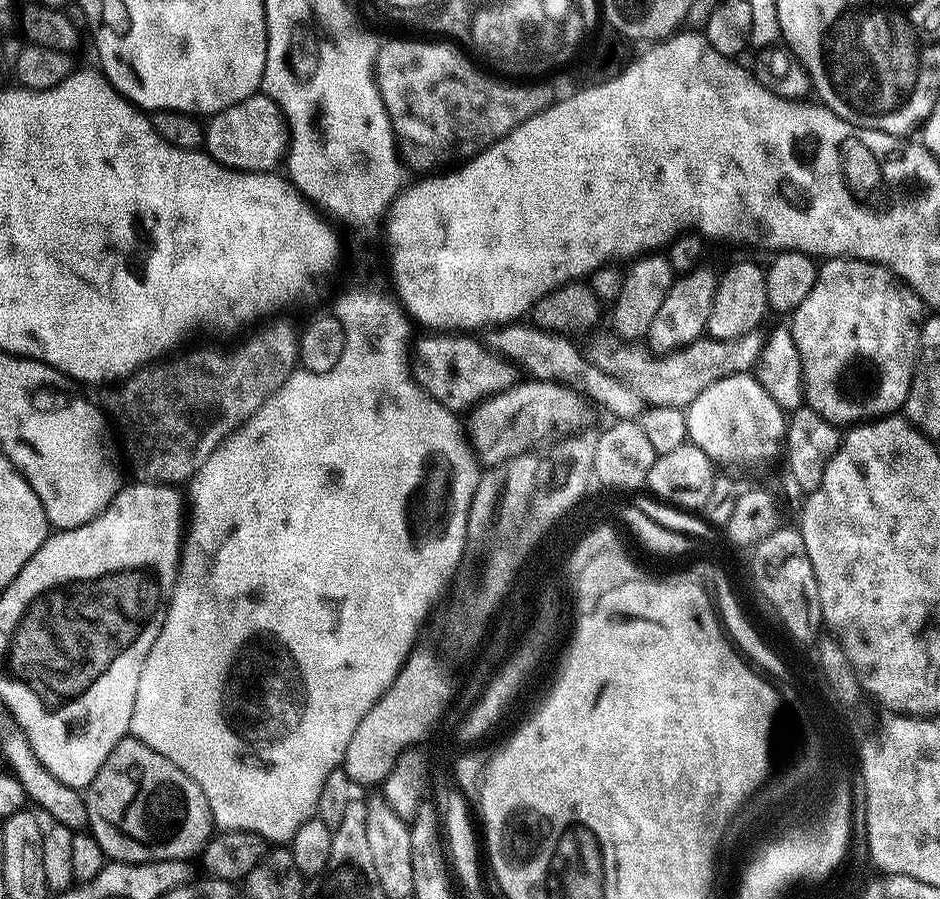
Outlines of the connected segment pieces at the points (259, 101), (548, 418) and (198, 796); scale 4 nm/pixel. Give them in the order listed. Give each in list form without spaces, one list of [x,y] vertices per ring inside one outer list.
[[[257,94],[215,113],[207,121],[203,147],[227,168],[239,172],[270,172],[279,169],[288,155],[288,122],[270,97]]]
[[[528,378],[525,381],[525,384],[524,381],[518,382],[513,388],[486,398],[467,413],[466,435],[481,465],[501,464],[518,454],[539,449],[555,441],[570,427],[576,430],[585,425],[583,422],[588,416],[588,404],[575,388],[551,380]]]
[[[129,734],[124,737],[114,750],[110,750],[110,758],[102,762],[102,770],[94,774],[83,793],[84,805],[88,811],[88,828],[92,837],[102,846],[108,860],[122,862],[158,862],[159,860],[187,860],[192,856],[199,857],[214,835],[214,825],[210,814],[210,802],[206,802],[206,794],[187,776],[170,758],[162,758],[158,750],[150,750],[141,740]]]

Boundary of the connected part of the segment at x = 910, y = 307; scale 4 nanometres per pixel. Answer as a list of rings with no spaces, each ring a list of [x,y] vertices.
[[[828,258],[819,265],[820,273],[810,289],[810,294],[802,298],[795,312],[790,316],[790,327],[794,346],[798,346],[798,354],[802,358],[802,374],[804,375],[804,398],[807,407],[818,410],[822,418],[837,426],[855,426],[866,420],[879,420],[882,416],[899,413],[906,402],[906,394],[910,390],[912,372],[916,368],[916,350],[920,346],[920,325],[922,301],[916,291],[908,287],[903,280],[898,279],[888,268],[881,264],[871,264],[869,260],[850,260],[847,258]]]

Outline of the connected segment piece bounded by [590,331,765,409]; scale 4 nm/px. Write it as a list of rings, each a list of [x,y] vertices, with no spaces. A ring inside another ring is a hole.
[[[755,331],[737,340],[701,338],[676,352],[663,354],[649,350],[640,342],[616,338],[596,340],[592,344],[590,359],[606,374],[638,390],[647,405],[686,409],[711,383],[755,369],[765,342],[765,337],[760,335],[759,331]]]

